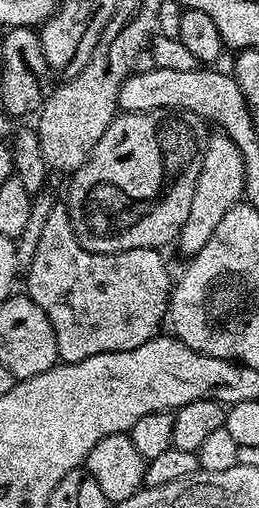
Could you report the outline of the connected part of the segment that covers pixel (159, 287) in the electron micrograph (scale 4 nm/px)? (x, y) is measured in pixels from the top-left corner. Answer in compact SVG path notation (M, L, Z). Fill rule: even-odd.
M56 202L38 237L38 247L34 258L26 266L28 288L26 294L38 302L42 314L50 318L54 326L54 338L58 342L58 354L65 364L82 362L82 358L94 358L103 352L134 350L154 337L161 335L166 324L168 301L170 299L170 280L168 268L164 265L161 253L155 248L122 250L121 252L88 252L78 242L74 234L72 219L67 203Z

